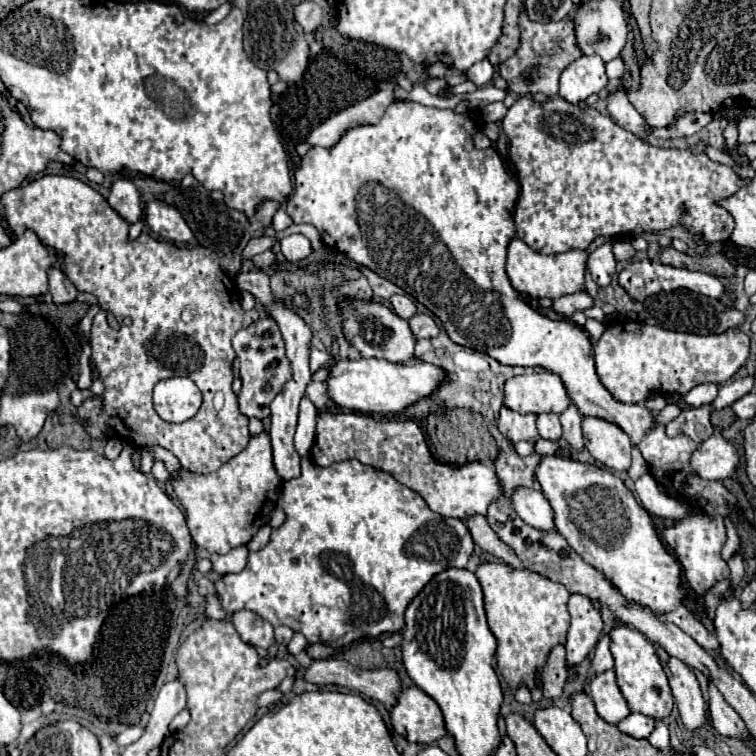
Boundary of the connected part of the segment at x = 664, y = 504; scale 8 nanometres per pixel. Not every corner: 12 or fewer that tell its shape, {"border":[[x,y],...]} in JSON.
{"border":[[650,472],[636,480],[642,506],[654,516],[678,520],[688,506],[666,496]]}

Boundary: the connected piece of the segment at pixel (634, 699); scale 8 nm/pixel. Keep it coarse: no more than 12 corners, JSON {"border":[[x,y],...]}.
{"border":[[614,626],[610,652],[630,710],[656,720],[674,708],[654,644]]}

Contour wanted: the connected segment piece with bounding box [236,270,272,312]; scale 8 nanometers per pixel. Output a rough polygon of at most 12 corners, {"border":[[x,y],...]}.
{"border":[[260,270],[240,272],[236,284],[266,306],[272,304],[270,280]]}

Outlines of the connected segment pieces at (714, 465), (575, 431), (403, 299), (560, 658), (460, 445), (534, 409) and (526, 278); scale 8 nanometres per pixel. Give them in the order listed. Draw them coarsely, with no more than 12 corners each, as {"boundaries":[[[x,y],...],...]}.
{"boundaries":[[[710,436],[690,466],[706,480],[736,478],[740,454],[724,436]],[[572,404],[560,414],[564,438],[582,450],[582,416]],[[408,296],[390,298],[394,312],[408,320],[416,314],[416,306]],[[558,644],[542,672],[544,698],[560,698],[566,684],[566,650]],[[438,410],[426,436],[454,464],[494,460],[484,418],[472,410]],[[548,370],[504,384],[504,406],[520,414],[560,414],[570,398]],[[508,244],[506,272],[520,294],[584,290],[588,250],[540,254]]]}

